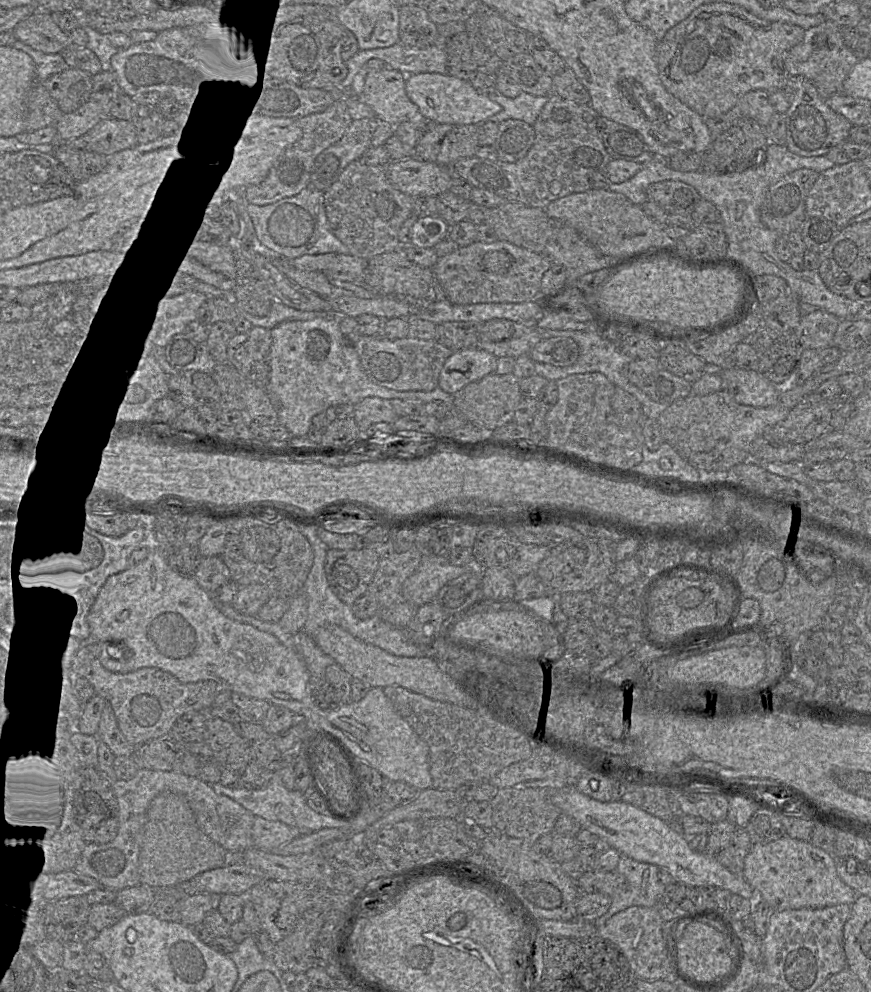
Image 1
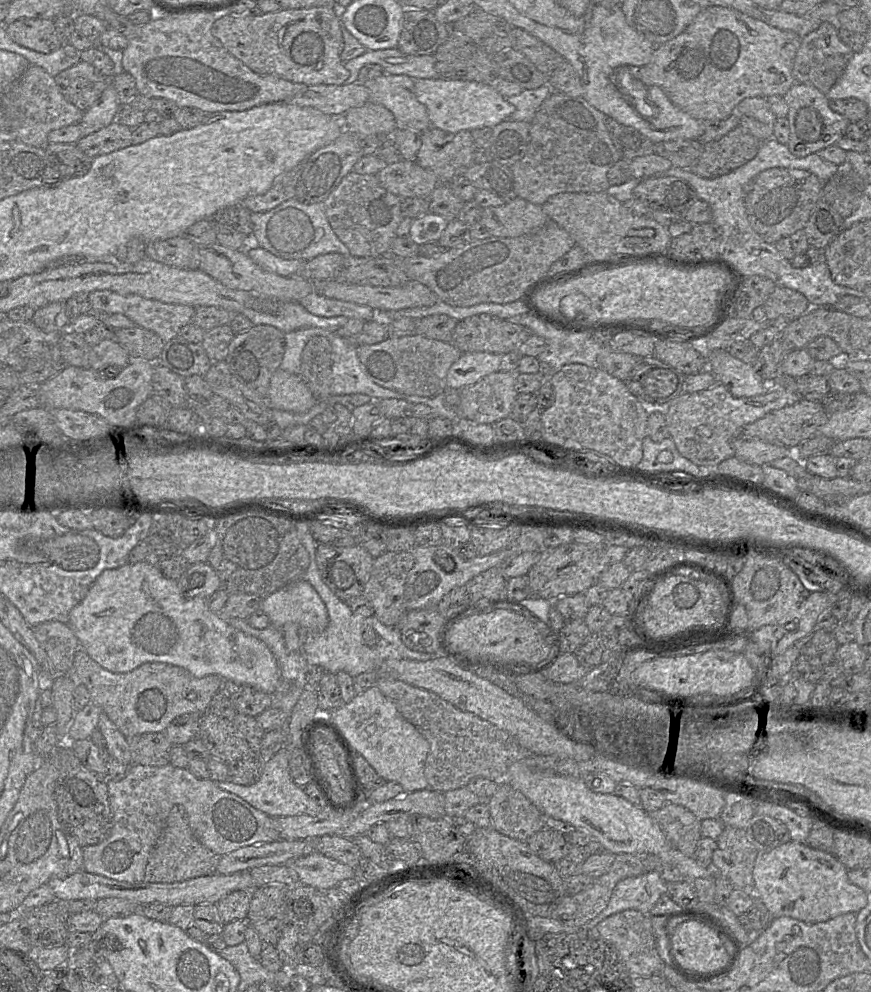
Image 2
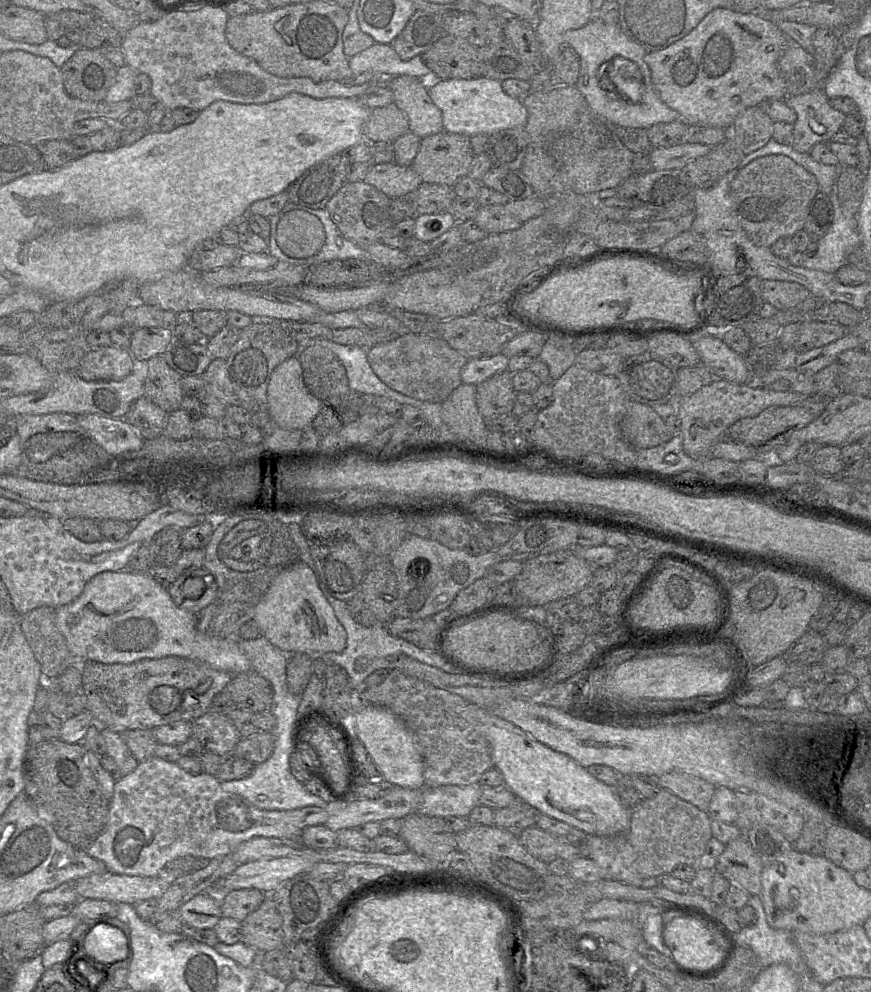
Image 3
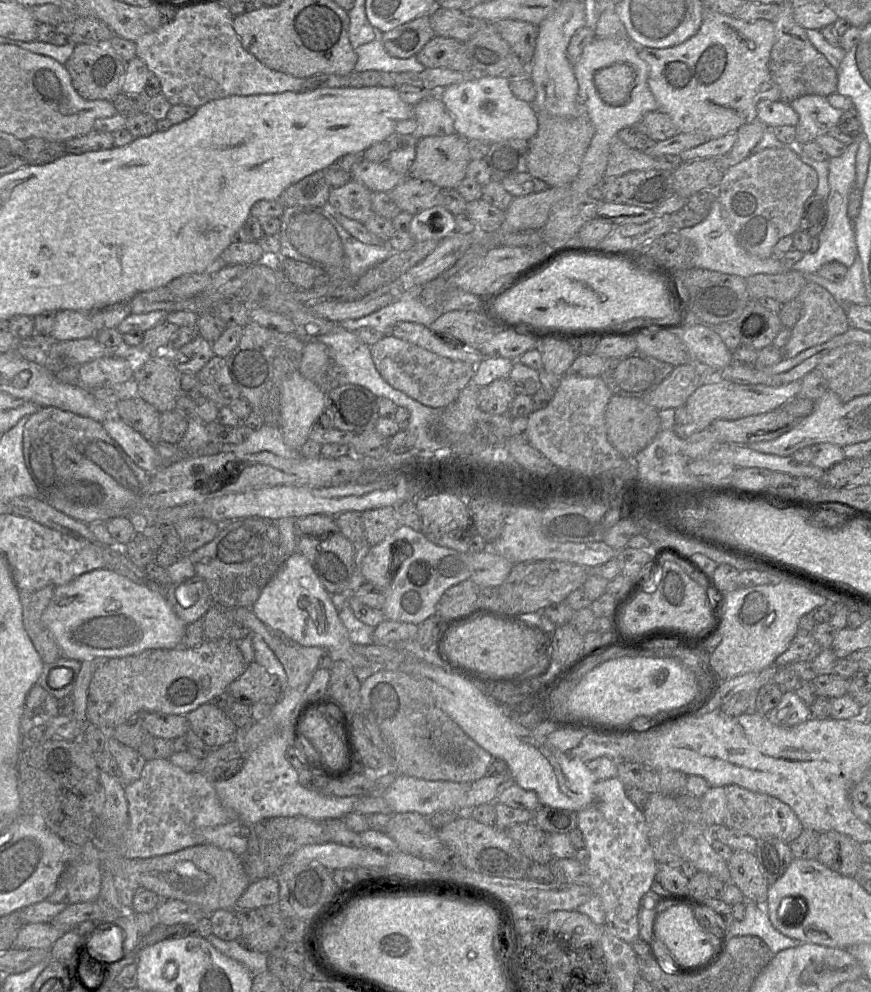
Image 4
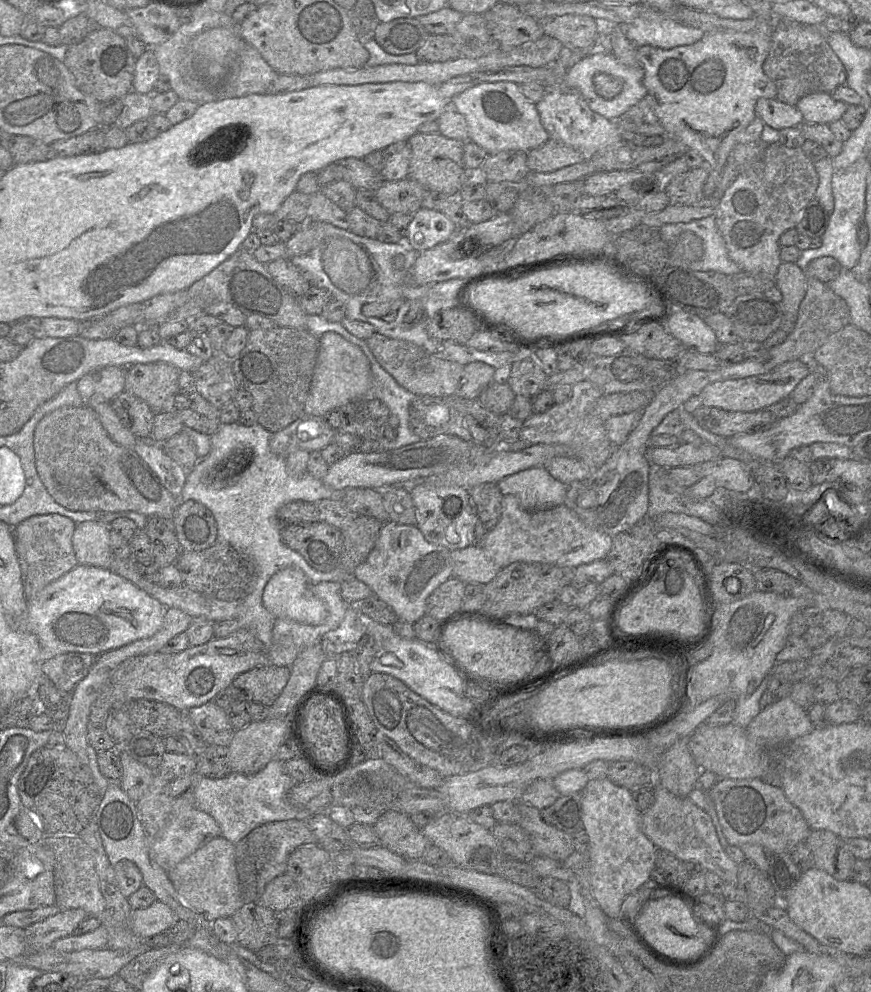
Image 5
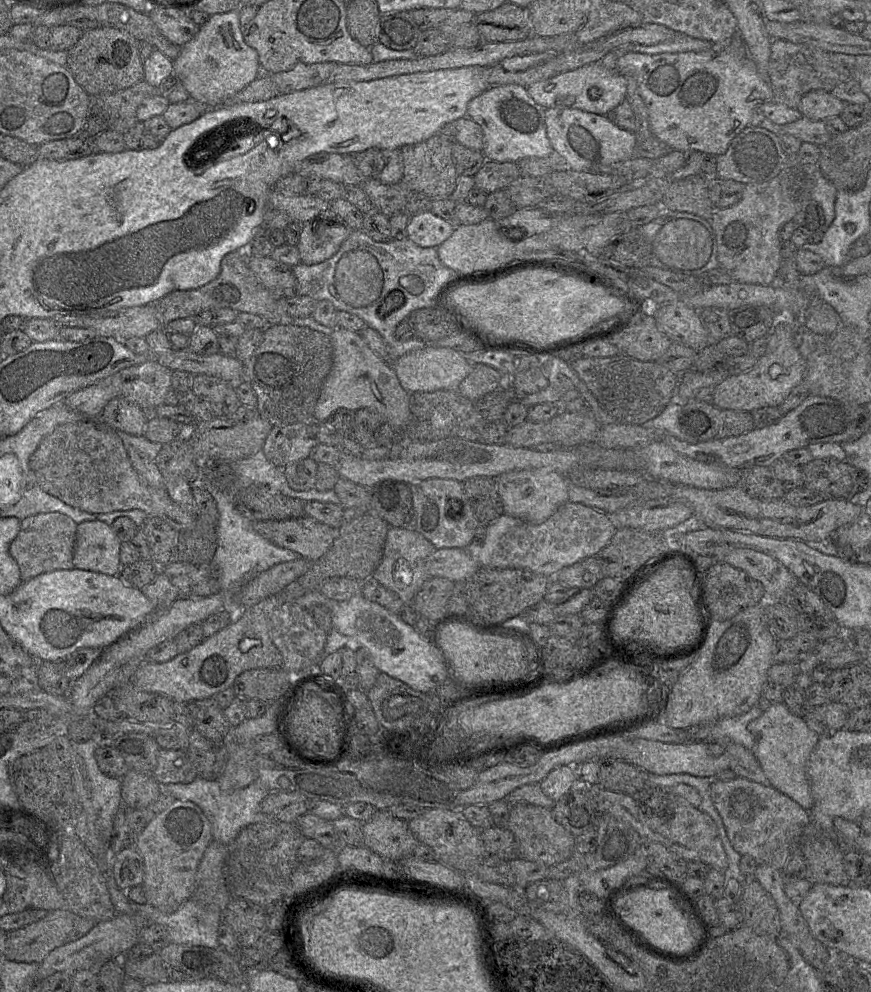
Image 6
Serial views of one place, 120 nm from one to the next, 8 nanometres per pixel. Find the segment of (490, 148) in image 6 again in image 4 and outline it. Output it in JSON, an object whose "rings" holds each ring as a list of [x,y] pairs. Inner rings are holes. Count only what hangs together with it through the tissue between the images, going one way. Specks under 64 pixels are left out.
{"rings":[[[484,76],[452,84],[443,89],[440,100],[453,116],[455,133],[467,140],[477,139],[488,143],[508,139],[529,141],[538,130],[533,105],[516,98],[506,78]]]}

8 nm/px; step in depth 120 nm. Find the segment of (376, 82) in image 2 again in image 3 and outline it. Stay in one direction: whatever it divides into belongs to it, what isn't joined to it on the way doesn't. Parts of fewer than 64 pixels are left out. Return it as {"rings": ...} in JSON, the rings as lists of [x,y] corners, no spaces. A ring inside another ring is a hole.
{"rings":[[[411,76],[388,79],[393,92],[393,103],[401,109],[409,121],[409,131],[424,138],[444,131],[441,110],[428,93],[428,80]]]}

